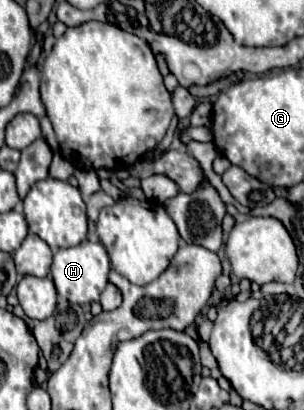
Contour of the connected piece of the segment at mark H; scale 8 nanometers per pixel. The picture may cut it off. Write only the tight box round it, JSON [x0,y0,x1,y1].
[51,241,111,303]

